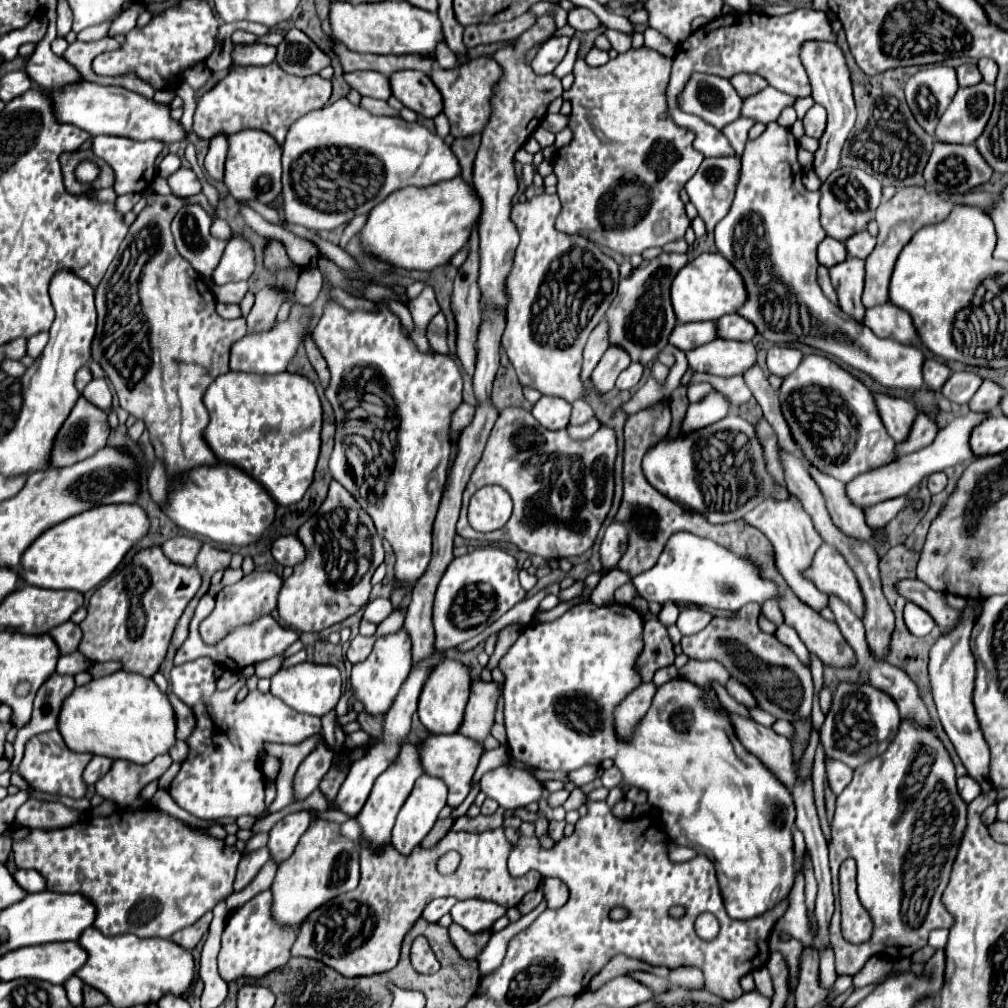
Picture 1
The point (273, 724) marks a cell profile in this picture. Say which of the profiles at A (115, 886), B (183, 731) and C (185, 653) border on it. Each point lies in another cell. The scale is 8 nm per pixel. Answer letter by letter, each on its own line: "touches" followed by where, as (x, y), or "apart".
A: touches (171, 815)
B: touches (191, 711)
C: touches (196, 659)

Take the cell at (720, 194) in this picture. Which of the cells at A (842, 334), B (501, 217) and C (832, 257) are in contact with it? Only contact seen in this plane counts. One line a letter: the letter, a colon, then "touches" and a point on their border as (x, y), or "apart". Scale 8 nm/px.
A: touches (734, 194)
B: apart
C: apart

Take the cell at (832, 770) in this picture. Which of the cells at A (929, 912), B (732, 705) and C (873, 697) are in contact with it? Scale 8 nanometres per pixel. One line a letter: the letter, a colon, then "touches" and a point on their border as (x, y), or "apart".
A: touches (848, 783)
B: apart
C: touches (839, 761)

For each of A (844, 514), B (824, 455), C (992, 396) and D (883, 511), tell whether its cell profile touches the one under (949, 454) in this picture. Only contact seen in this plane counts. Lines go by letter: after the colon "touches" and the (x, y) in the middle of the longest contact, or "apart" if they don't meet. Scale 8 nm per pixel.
A: touches (849, 500)
B: touches (872, 469)
C: touches (979, 412)
D: touches (883, 500)

